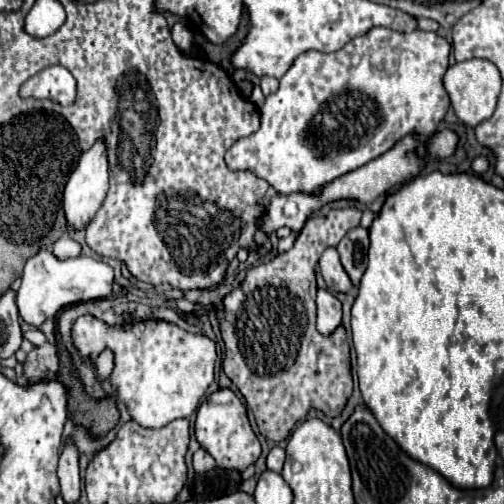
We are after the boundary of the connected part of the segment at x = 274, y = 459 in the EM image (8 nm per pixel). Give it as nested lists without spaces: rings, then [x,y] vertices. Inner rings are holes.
[[[273,447],[271,453],[267,455],[267,469],[279,473],[279,471],[283,469],[283,461],[285,461],[285,449],[281,449],[281,447]]]

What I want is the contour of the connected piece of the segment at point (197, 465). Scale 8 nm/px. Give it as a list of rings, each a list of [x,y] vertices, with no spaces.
[[[197,449],[195,455],[193,455],[193,469],[195,469],[195,473],[211,471],[211,467],[215,467],[215,459],[205,449]]]

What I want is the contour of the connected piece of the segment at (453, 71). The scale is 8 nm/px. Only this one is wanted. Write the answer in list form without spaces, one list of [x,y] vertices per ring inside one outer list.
[[[469,59],[463,63],[455,63],[453,67],[447,69],[443,83],[445,83],[445,91],[449,93],[451,107],[463,125],[475,129],[479,123],[487,121],[493,115],[501,91],[499,69],[493,63],[485,59]]]

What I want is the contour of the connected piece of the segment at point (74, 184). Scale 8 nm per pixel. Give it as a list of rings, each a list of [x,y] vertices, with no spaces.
[[[105,137],[97,139],[79,159],[77,169],[71,173],[65,193],[63,193],[63,209],[69,221],[69,227],[87,227],[87,223],[93,219],[97,209],[101,207],[105,195],[109,189],[109,165],[107,165],[107,147],[105,147]]]

